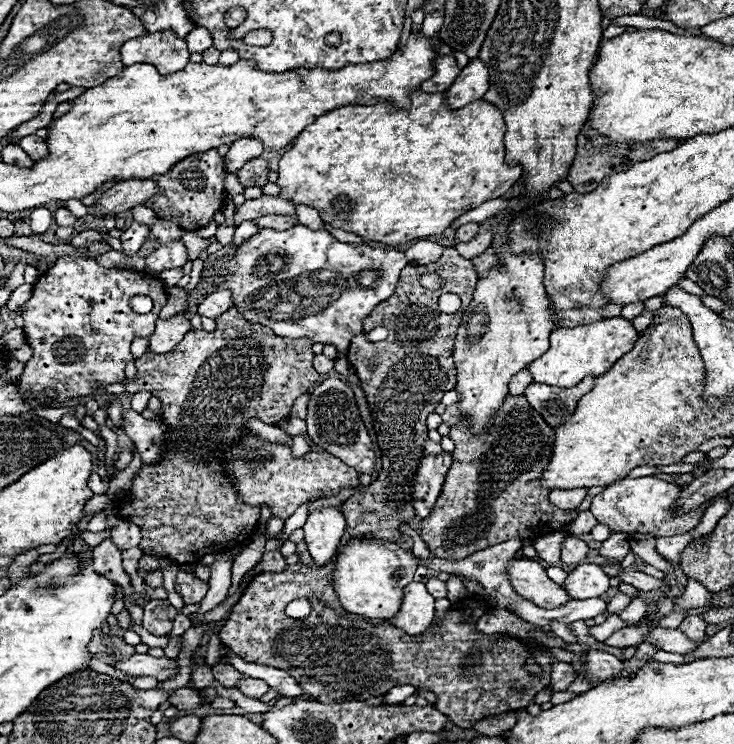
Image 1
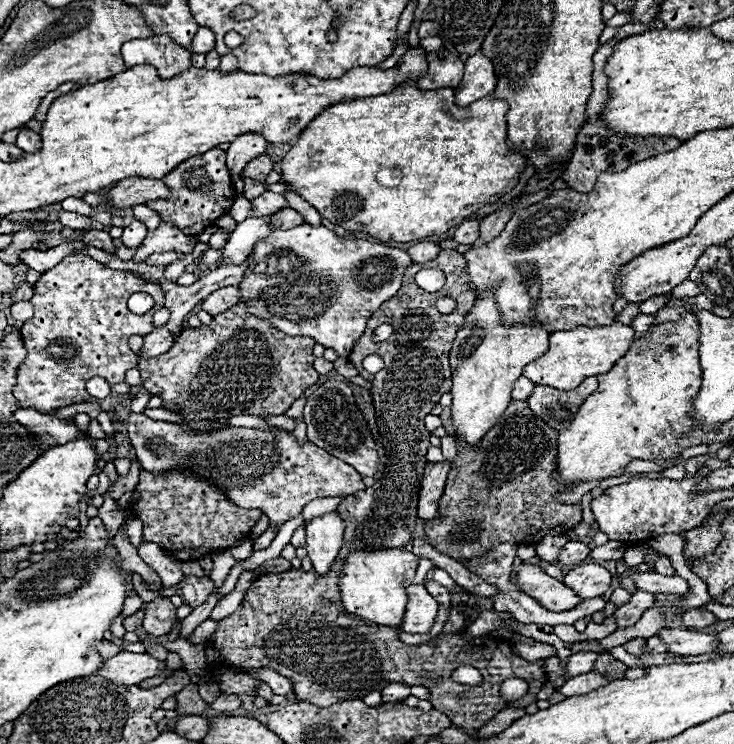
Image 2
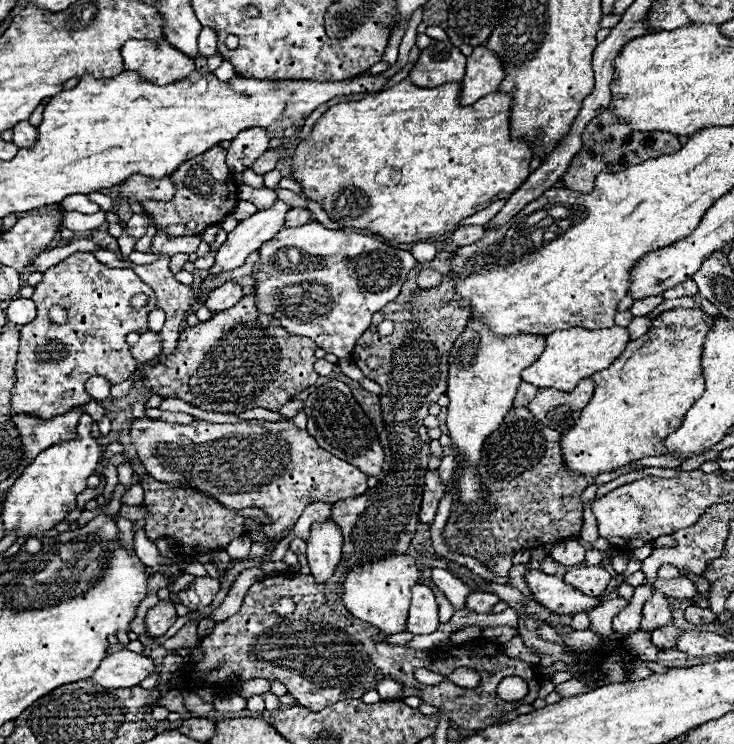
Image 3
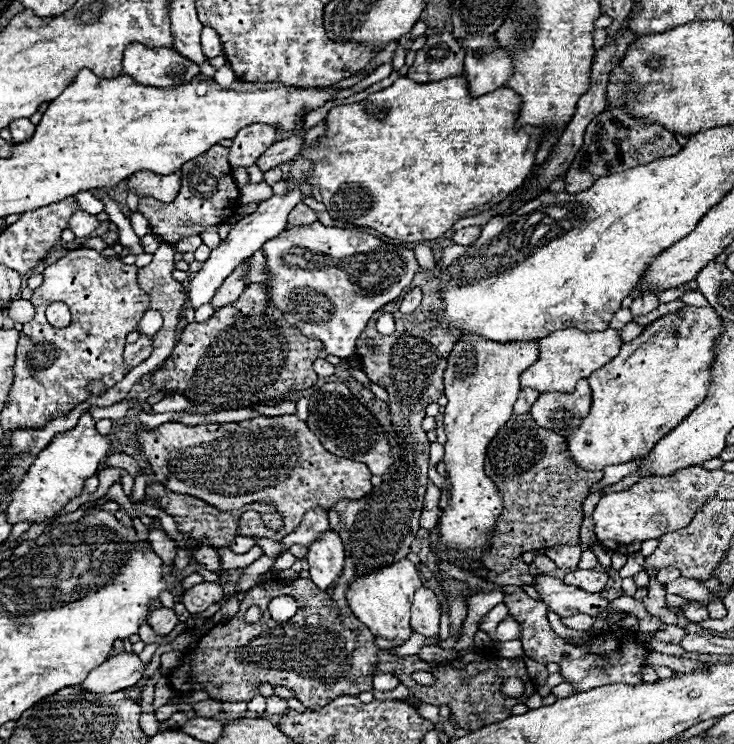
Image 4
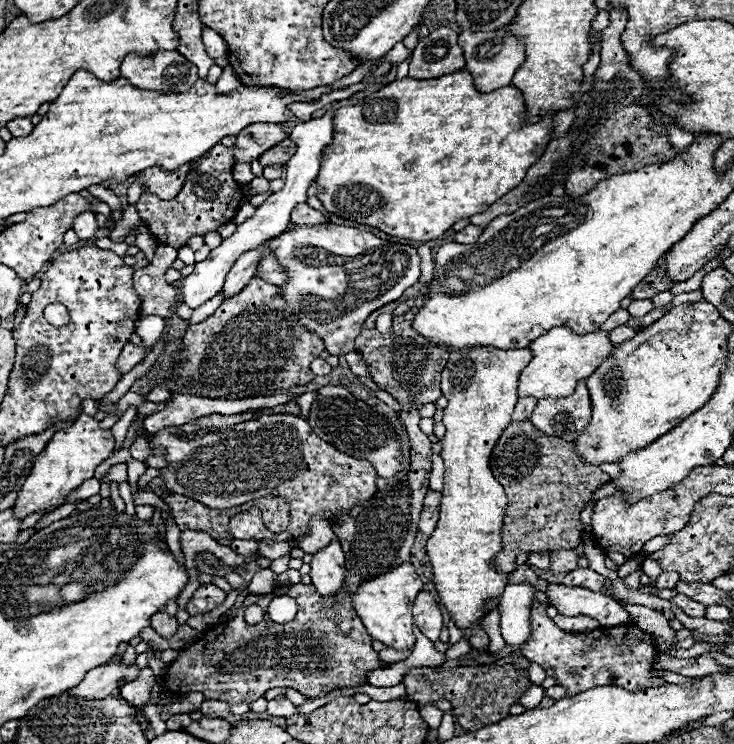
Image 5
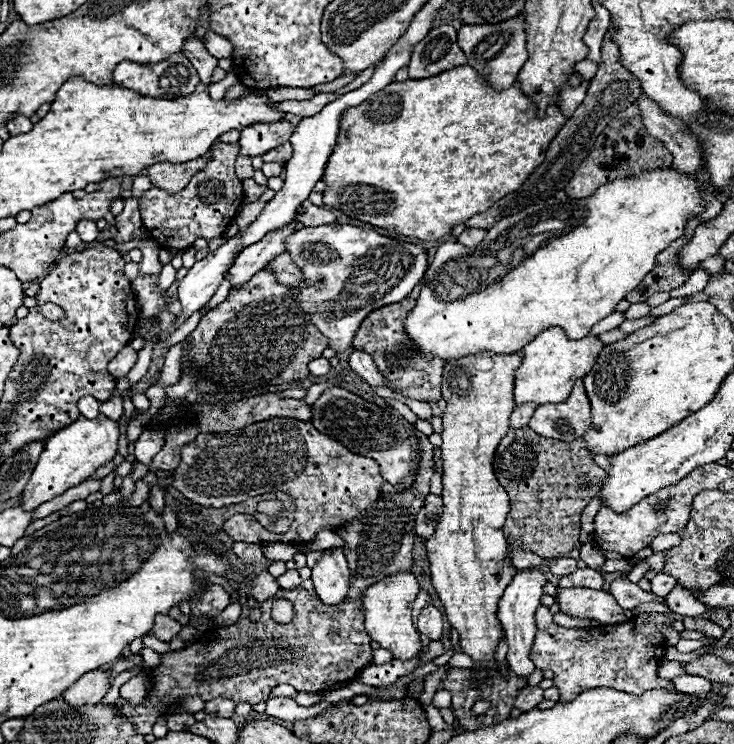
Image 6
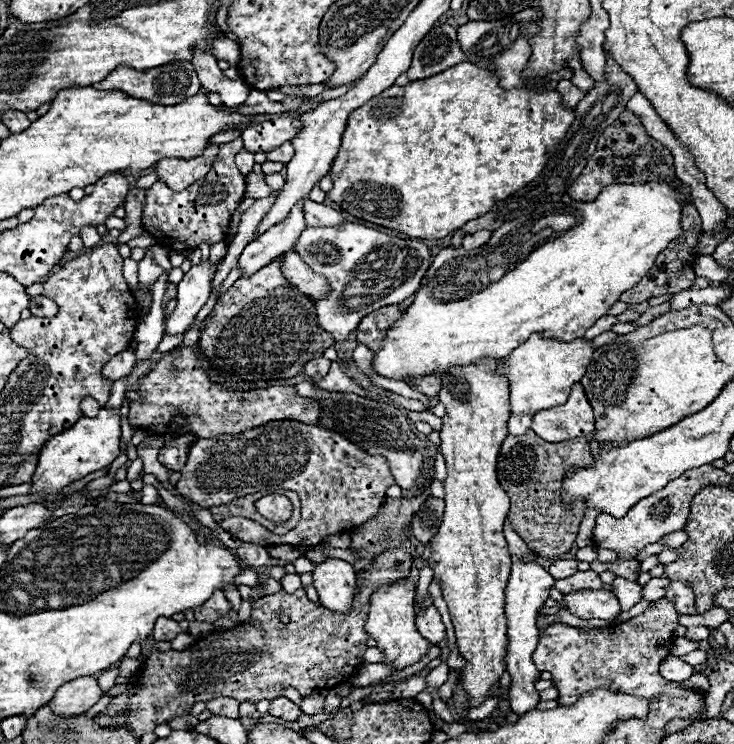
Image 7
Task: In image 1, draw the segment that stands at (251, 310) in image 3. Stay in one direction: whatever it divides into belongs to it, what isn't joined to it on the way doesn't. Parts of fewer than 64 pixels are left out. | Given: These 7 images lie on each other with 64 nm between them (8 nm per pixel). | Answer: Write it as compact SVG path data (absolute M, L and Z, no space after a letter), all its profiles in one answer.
M230 308L216 318L214 332L190 330L168 354L146 352L136 358L136 378L124 380L122 384L126 386L126 392L150 392L160 398L160 422L164 422L168 434L160 462L144 464L136 472L130 490L122 498L114 500L120 518L140 526L142 540L138 548L144 554L158 554L172 560L184 552L204 556L236 548L252 536L260 520L260 506L240 502L234 484L230 478L224 478L224 452L244 436L246 418L258 418L276 426L280 420L290 416L294 400L318 380L318 372L312 368L312 358L314 352L308 338L280 338L272 334L270 328L244 320L236 308Z

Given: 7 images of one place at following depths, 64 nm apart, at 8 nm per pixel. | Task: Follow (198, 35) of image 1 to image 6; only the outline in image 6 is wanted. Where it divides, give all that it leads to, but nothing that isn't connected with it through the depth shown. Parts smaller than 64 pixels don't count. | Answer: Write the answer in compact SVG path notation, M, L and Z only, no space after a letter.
M206 30L204 44L206 44L208 52L214 58L230 58L232 56L232 44L224 36L220 36L220 34L212 32L212 30Z

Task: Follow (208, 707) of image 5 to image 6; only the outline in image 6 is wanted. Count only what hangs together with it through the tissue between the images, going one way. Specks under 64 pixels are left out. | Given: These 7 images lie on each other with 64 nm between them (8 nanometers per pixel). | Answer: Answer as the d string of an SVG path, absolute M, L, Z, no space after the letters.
M216 698L216 700L206 702L204 712L206 712L206 714L210 714L210 716L234 718L234 708L236 708L236 704L234 704L232 700L226 700L226 698Z

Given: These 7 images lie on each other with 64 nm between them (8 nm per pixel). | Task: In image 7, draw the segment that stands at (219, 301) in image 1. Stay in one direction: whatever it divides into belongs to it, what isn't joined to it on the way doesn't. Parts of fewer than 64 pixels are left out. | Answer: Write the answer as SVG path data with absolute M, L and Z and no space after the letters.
M304 200L292 208L292 212L288 214L288 218L284 222L272 226L272 230L264 232L258 240L250 242L244 248L244 252L238 260L238 268L242 270L242 276L256 274L256 270L264 268L274 258L292 250L296 236L300 236L302 230L306 228L302 206L304 206Z

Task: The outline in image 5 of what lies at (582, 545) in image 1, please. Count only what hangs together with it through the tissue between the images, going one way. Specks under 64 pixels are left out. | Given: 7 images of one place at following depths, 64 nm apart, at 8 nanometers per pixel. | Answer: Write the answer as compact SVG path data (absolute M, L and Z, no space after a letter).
M554 550L548 556L550 556L554 572L568 574L570 570L576 568L576 560L578 560L578 552L576 550Z

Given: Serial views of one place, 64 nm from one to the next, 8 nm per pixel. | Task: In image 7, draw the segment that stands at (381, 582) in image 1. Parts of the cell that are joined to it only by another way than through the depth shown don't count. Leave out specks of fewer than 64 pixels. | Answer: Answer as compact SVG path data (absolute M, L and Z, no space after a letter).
M402 578L400 582L392 582L380 590L374 590L370 596L366 632L376 640L378 648L386 654L384 664L390 664L394 668L406 668L410 664L416 664L430 648L430 642L420 638L414 626L414 596L416 586L410 578Z

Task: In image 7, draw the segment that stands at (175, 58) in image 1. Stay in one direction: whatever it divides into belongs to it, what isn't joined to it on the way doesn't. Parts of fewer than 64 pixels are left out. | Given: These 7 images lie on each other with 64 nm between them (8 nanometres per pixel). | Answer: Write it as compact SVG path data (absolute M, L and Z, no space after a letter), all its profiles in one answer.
M168 62L164 66L156 66L156 68L148 68L148 70L118 66L116 70L112 70L112 74L106 80L102 80L94 86L96 86L96 90L122 90L134 98L142 98L142 100L150 100L154 104L166 104L166 106L178 104L200 90L198 76L190 62Z

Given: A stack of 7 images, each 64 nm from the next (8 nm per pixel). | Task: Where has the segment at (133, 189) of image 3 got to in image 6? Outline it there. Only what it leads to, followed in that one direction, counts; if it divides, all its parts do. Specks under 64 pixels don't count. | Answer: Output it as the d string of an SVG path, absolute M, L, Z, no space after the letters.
M210 152L184 162L184 164L168 164L168 162L160 162L148 168L148 178L152 182L152 186L160 186L160 190L166 190L168 194L178 194L180 190L184 190L184 186L190 182L190 178L202 170L206 166L210 158Z

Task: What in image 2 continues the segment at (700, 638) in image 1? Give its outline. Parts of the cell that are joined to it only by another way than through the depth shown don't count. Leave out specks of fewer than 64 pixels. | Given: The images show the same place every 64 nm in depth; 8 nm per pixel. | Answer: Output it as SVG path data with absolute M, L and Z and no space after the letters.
M688 610L684 616L682 616L682 624L686 630L702 630L710 624L716 622L716 616L708 610Z

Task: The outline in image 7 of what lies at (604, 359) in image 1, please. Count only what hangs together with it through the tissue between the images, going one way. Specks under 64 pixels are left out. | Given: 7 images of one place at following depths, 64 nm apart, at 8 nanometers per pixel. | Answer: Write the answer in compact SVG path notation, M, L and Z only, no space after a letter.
M532 334L532 338L518 346L500 368L510 382L512 414L536 414L538 410L564 404L572 384L586 374L586 368L592 360L592 350L596 348L586 338L562 342L558 338L546 338L544 334Z

